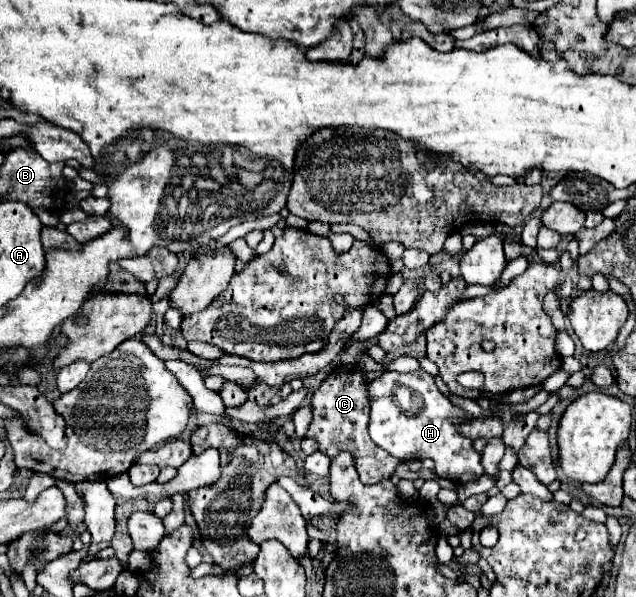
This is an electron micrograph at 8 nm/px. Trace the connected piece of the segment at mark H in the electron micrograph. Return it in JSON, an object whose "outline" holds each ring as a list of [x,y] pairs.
{"outline":[[[418,369],[412,373],[384,371],[378,379],[368,383],[370,393],[370,437],[372,441],[402,461],[416,461],[430,457],[436,475],[454,483],[476,481],[484,475],[482,453],[472,445],[472,439],[456,433],[456,421],[464,421],[468,411],[454,405],[448,395],[442,395],[434,377]]]}

